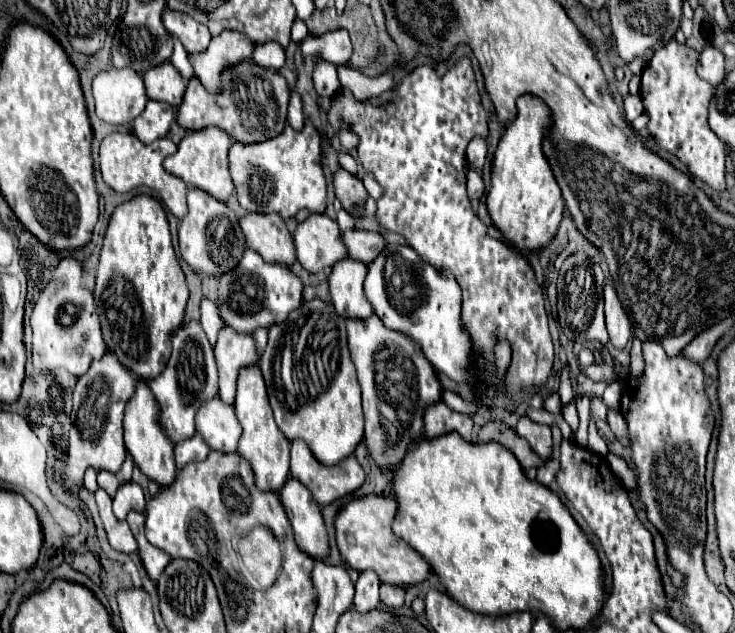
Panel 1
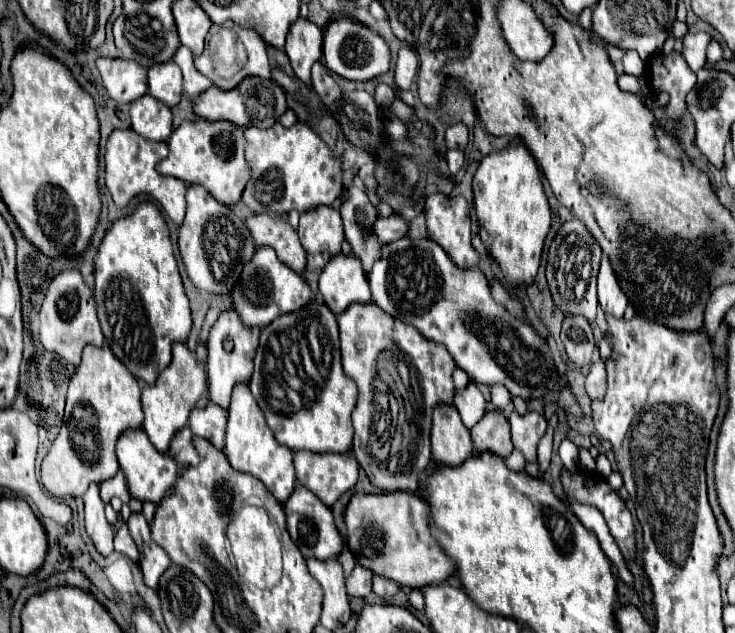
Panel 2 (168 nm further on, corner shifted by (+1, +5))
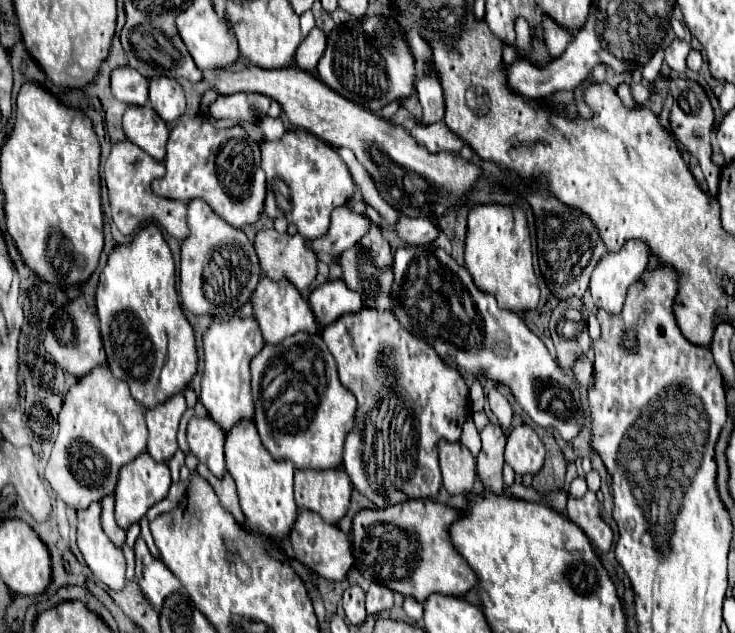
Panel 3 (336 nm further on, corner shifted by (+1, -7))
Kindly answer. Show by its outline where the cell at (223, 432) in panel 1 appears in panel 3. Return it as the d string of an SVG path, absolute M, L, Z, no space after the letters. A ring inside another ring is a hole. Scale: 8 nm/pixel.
M193 418L187 426L187 442L191 452L205 464L215 476L223 476L225 472L225 456L223 456L223 442L225 432L213 418Z

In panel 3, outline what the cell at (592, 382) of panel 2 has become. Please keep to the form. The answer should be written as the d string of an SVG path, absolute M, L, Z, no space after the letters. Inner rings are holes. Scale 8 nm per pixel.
M583 356L581 360L577 360L577 364L575 364L575 368L573 368L573 374L575 374L575 380L577 380L583 388L587 388L587 390L593 388L593 384L595 384L595 380L593 380L595 368L593 368L593 364L589 362L589 358Z

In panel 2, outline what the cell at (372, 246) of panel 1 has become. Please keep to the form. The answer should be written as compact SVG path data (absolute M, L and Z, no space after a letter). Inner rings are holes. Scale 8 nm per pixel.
M391 214L391 216L379 218L375 222L375 234L379 236L381 244L393 242L397 238L403 238L403 236L407 236L407 232L409 232L409 224L399 214Z

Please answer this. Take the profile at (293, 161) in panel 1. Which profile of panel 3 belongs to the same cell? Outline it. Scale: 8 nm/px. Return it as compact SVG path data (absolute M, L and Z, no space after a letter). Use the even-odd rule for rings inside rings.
M293 130L285 132L279 140L259 140L261 148L261 168L267 174L267 194L263 204L263 214L269 218L283 216L287 222L295 224L299 234L305 240L317 240L321 238L329 228L329 216L337 206L347 204L347 200L353 196L353 178L345 166L345 162L339 158L339 154L329 146L323 144L317 136L305 132L305 130Z

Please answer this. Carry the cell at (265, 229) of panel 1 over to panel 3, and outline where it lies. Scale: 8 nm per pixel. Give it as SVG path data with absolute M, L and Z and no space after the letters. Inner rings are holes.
M259 230L255 234L255 242L253 242L263 272L273 278L285 276L289 282L293 282L293 286L299 292L307 292L311 282L317 276L317 256L309 248L305 248L303 242L305 240L301 234L289 236L289 234L279 234L277 230Z

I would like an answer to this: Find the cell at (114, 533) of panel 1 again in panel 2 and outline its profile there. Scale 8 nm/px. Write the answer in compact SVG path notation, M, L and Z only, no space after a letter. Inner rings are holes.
M119 530L119 534L115 536L115 550L125 554L125 556L129 556L133 562L139 560L139 550L137 550L131 534L129 532L125 534L125 530Z

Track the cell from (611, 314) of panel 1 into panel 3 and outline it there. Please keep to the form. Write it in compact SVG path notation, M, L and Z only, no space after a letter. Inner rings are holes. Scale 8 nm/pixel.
M629 242L621 248L621 252L607 252L599 260L597 268L593 270L591 284L589 284L589 292L593 296L595 306L607 310L609 314L621 314L627 292L641 278L641 274L647 268L647 262L649 262L649 252L647 252L645 244L641 244L641 242Z

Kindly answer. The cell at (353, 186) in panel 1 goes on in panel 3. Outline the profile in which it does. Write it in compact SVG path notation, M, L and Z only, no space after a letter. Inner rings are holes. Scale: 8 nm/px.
M369 222L369 228L365 236L349 250L345 250L339 258L341 268L343 268L343 280L345 284L359 292L363 296L363 302L367 308L375 310L391 310L389 308L389 288L393 282L393 252L389 248L389 242L381 236L381 230Z

